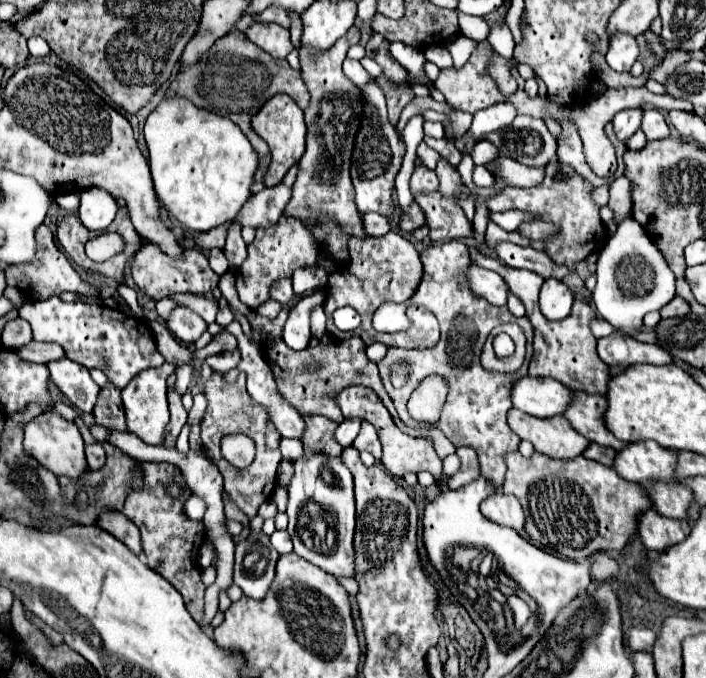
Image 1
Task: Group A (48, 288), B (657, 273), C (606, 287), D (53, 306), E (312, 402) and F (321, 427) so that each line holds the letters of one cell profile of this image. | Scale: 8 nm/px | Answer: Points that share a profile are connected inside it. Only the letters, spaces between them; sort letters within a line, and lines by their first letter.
A
B C
D
E
F

